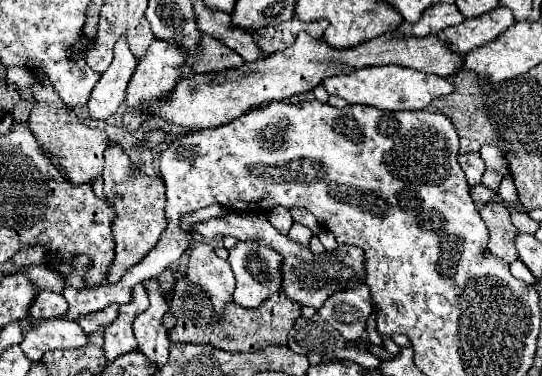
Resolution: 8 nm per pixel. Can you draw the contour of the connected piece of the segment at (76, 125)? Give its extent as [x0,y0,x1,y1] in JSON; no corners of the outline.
[29,75,107,185]

